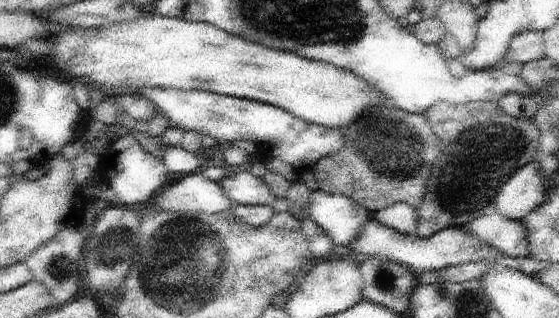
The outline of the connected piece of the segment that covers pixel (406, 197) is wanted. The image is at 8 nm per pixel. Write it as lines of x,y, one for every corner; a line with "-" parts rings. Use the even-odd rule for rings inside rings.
374,106
370,114
362,114
352,125
342,128
344,146
336,153
330,153
316,162
313,176
313,186
332,194
346,195
369,211
386,208
401,202
413,206
416,210
422,206
426,196
426,182
430,178
430,168
438,158
440,140
436,133
428,126
426,117
420,113
409,113
400,108

